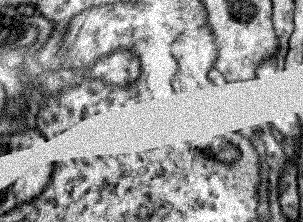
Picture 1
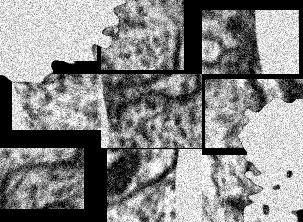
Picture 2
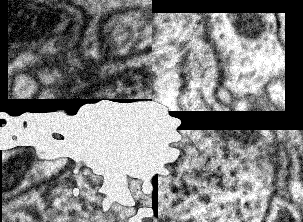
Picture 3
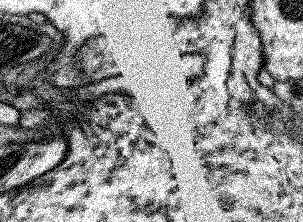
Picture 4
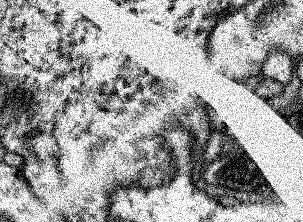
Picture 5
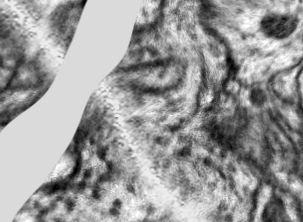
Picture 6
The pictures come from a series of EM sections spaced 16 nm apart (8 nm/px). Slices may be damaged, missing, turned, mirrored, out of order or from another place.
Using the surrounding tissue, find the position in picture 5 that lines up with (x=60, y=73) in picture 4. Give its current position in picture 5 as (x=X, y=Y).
(x=189, y=146)

